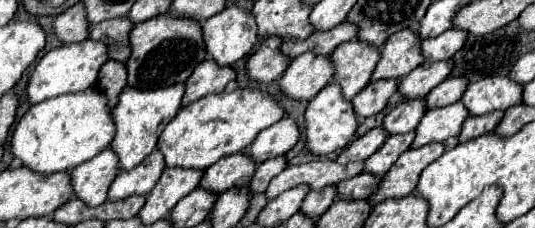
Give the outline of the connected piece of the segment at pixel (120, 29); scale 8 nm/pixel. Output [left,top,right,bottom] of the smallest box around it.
[88,16,132,62]

